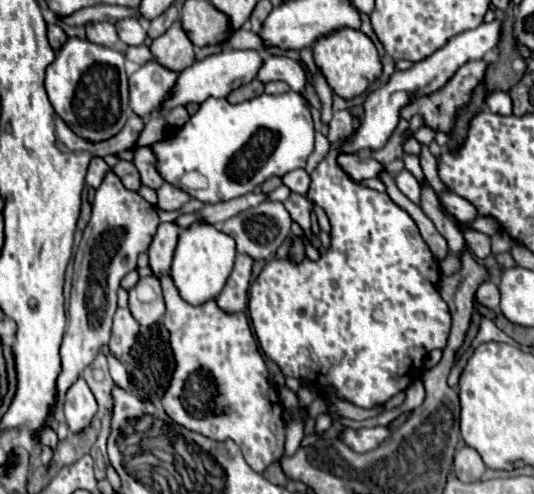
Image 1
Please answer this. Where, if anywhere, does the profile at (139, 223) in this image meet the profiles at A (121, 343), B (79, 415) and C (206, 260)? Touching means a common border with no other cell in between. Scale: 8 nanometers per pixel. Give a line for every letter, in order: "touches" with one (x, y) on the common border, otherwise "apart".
A: touches (111, 326)
B: touches (67, 390)
C: apart

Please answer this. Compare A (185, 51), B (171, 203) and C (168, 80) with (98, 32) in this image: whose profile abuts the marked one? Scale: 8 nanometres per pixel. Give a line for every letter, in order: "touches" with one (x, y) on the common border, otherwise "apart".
A: apart
B: apart
C: apart

